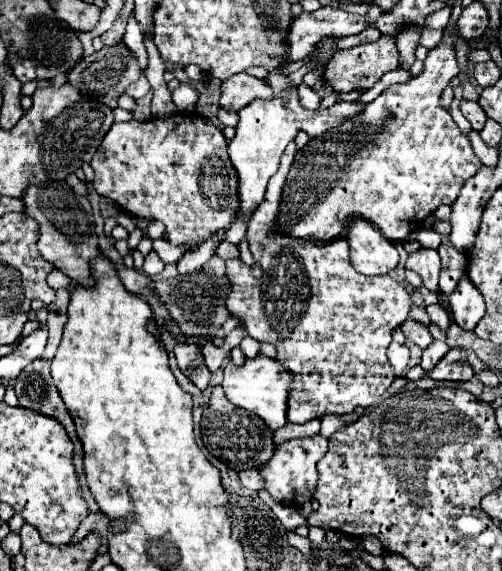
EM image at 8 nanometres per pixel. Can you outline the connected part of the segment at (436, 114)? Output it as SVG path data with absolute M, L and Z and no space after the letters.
M445 34L443 42L428 51L423 74L407 84L389 86L355 118L345 118L335 130L311 138L297 150L279 206L281 230L329 242L345 232L349 218L357 216L375 224L389 240L403 242L439 206L453 204L463 182L481 168L469 138L439 104L443 88L457 74L455 40Z

